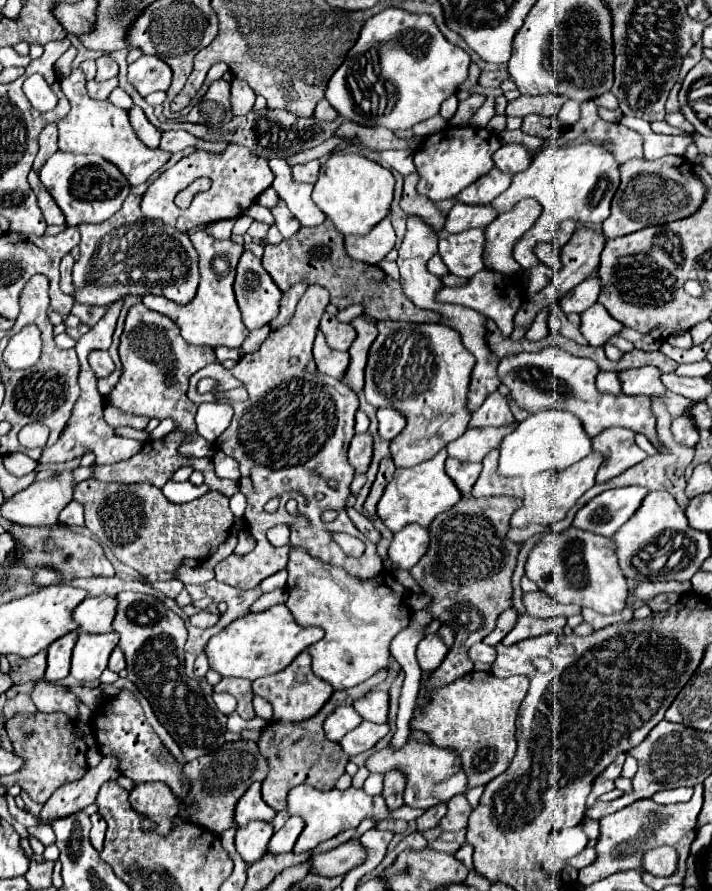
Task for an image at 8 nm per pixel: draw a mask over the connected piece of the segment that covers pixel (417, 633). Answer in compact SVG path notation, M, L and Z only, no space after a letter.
M416 611L412 615L410 625L400 631L394 641L392 641L392 657L398 661L398 665L402 667L406 679L402 685L402 695L400 695L400 709L398 709L398 719L396 719L396 733L392 737L392 745L400 747L404 745L404 739L408 739L410 729L408 729L408 721L412 717L412 709L416 703L416 695L418 695L418 685L420 685L420 667L416 661L416 645L420 643L420 639L424 637L422 631L426 631L428 623L434 617L428 611Z

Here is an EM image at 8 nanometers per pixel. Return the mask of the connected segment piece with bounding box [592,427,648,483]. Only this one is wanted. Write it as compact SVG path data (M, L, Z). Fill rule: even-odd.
M622 427L602 431L598 437L592 439L592 445L594 445L594 451L600 451L604 455L604 465L600 465L598 469L596 483L608 481L648 457L636 445L634 431L622 429Z

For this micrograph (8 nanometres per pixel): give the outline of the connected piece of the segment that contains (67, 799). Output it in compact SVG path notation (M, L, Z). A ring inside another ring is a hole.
M104 755L98 767L92 767L86 771L86 775L78 781L66 783L58 787L52 797L44 803L40 819L50 819L52 815L70 815L72 811L82 811L90 803L96 801L98 789L108 779L118 779L118 759L112 755Z

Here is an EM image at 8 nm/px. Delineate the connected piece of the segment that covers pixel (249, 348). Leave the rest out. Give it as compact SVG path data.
M264 325L260 331L252 331L252 333L246 337L246 341L242 343L242 351L244 351L244 353L254 353L254 351L258 351L260 345L262 345L262 341L268 337L268 333L270 333L270 327L268 327L268 325Z

